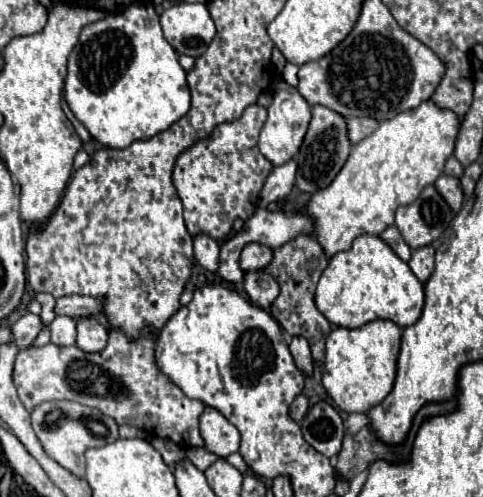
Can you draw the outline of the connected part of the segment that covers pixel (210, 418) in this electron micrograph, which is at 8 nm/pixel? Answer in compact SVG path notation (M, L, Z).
M207 406L199 418L199 430L205 440L205 450L219 458L227 458L239 450L239 430L215 408Z

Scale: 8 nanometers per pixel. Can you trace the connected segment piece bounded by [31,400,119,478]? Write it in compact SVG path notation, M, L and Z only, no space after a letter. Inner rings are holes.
M55 400L55 402L43 402L39 406L35 406L35 410L31 412L31 426L43 446L43 450L47 452L49 458L53 458L57 464L61 464L63 468L67 468L71 474L75 474L77 478L85 478L85 450L93 448L93 446L105 446L109 442L115 442L119 438L117 434L117 424L113 418L101 414L99 410L91 408L91 406L83 406L79 402L69 402L69 400ZM85 418L95 418L99 422L103 422L107 426L107 436L95 436L93 432L89 432Z

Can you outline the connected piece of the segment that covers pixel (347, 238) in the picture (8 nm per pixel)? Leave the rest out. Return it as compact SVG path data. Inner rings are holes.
M431 100L421 106L401 112L391 120L385 120L371 136L363 138L359 144L351 148L351 154L333 182L315 192L305 208L305 216L313 222L313 236L323 246L327 258L333 258L337 252L349 250L351 242L361 234L381 234L387 226L395 224L395 210L401 204L411 204L421 194L427 184L433 184L445 166L445 160L453 154L455 138L457 138L459 120L453 112L437 108Z

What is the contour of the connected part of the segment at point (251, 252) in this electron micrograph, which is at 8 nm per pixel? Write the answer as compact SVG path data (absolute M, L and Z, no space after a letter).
M247 244L241 252L241 270L247 272L247 270L259 270L259 268L265 268L273 258L273 250L269 246L263 246L263 244Z

